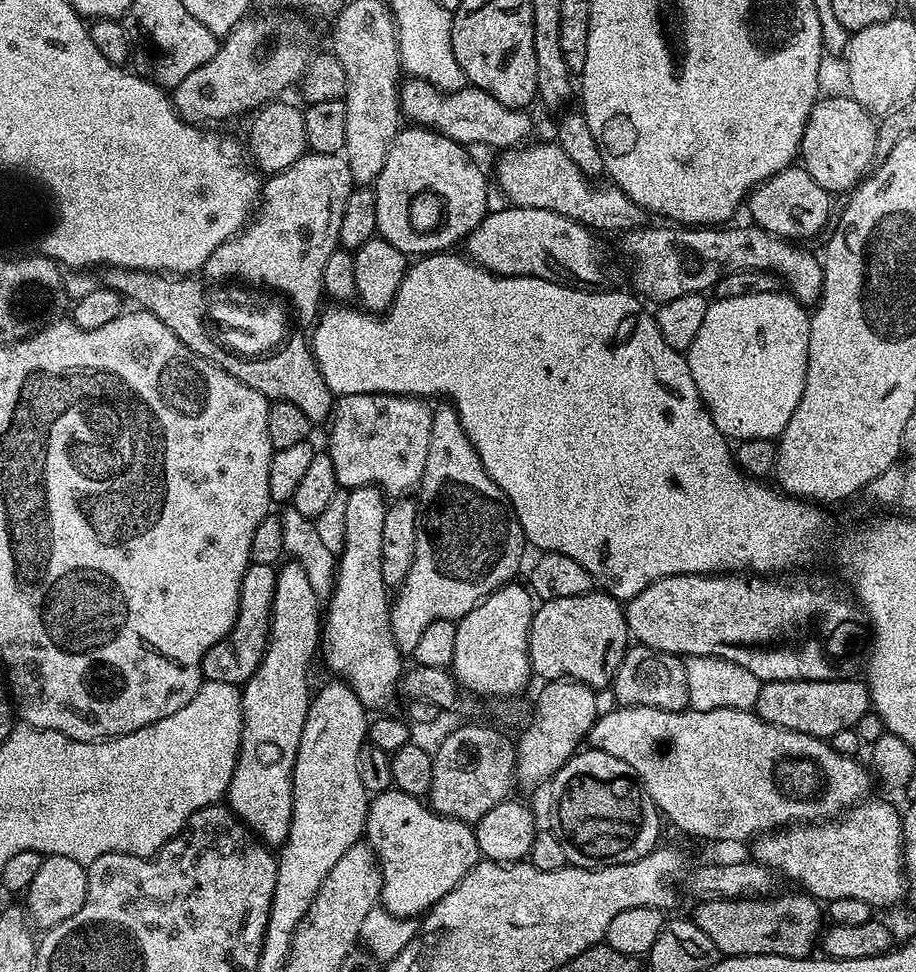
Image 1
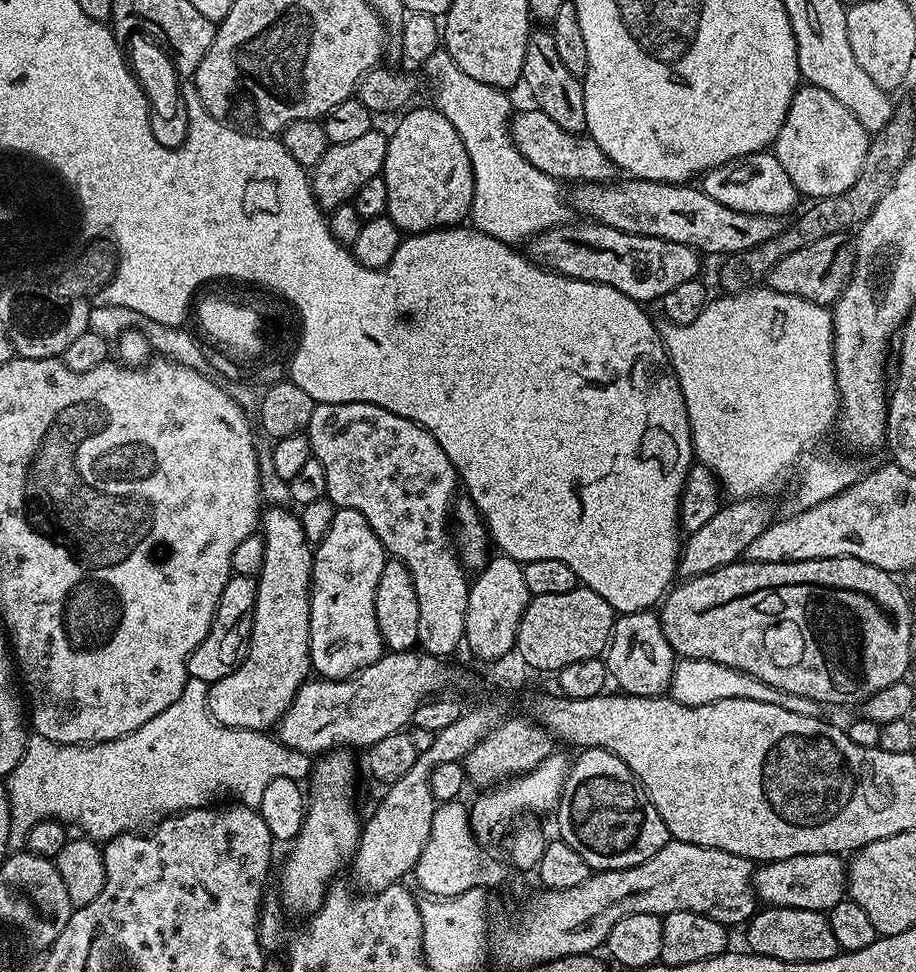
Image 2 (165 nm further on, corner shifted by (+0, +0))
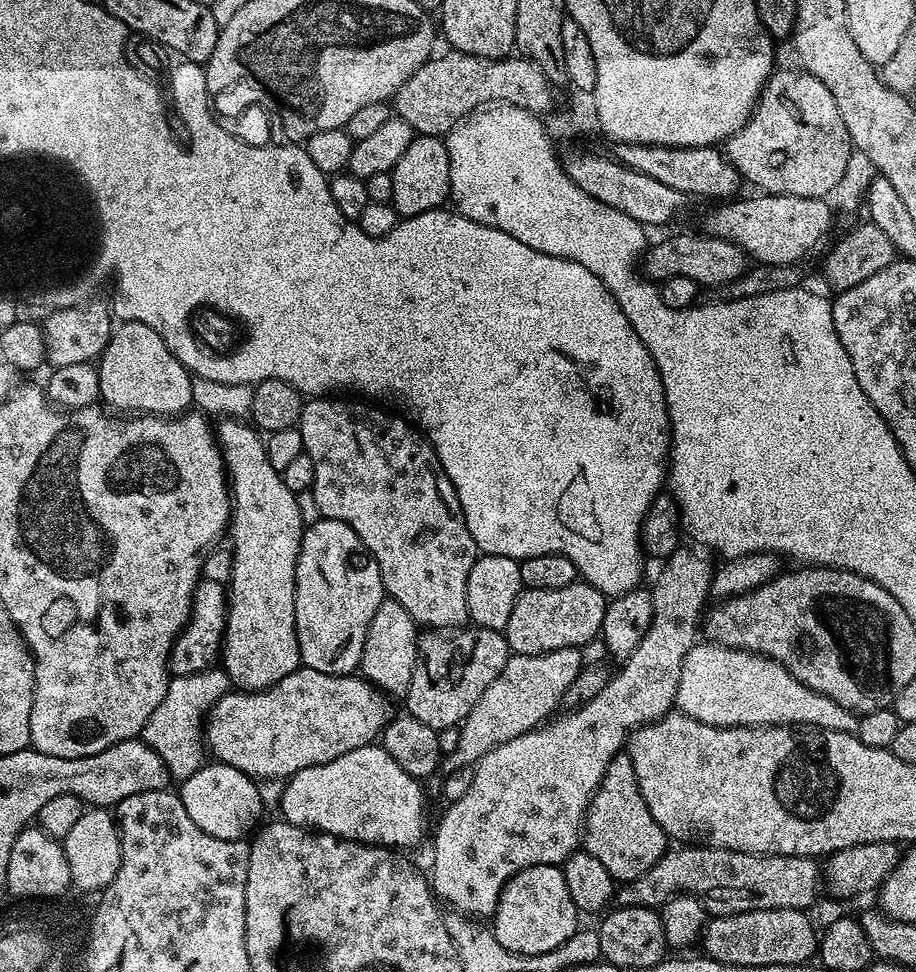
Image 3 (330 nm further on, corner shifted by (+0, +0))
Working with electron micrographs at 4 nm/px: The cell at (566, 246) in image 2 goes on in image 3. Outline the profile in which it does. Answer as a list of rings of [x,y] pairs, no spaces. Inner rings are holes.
[[[699,235],[672,236],[669,240],[658,241],[657,244],[655,241],[642,257],[643,275],[653,282],[663,282],[675,276],[694,278],[694,282],[701,286],[707,284],[723,286],[745,275],[746,253],[738,246],[734,246],[734,242],[726,242],[717,236]]]

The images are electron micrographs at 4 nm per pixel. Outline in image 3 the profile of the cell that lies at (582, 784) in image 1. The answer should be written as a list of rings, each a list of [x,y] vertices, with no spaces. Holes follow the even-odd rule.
[[[626,754],[615,756],[610,766],[606,766],[606,774],[593,794],[592,801],[588,803],[582,829],[582,848],[583,851],[594,854],[594,858],[598,858],[598,862],[610,870],[613,880],[617,882],[636,880],[669,851],[670,837],[662,830],[662,826],[658,826],[658,822],[654,822],[654,814],[650,814],[650,806],[646,806],[646,798],[642,798],[642,790],[638,786],[634,762],[630,762]]]

